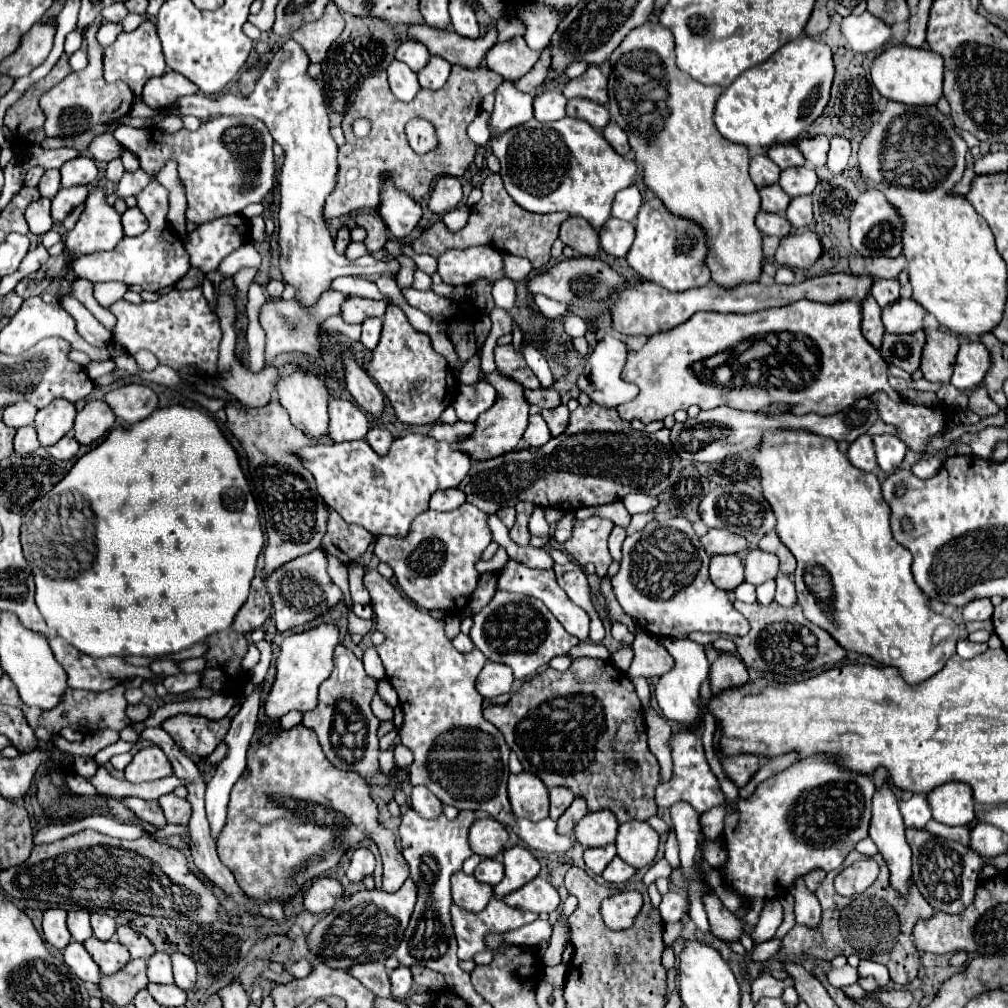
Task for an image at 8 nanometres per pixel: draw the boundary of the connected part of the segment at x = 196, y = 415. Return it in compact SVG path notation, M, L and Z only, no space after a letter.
M171 405L155 409L151 417L123 429L113 429L103 443L91 449L87 455L77 459L67 477L51 489L45 497L37 499L31 509L23 515L21 525L21 545L25 559L35 577L37 593L35 603L47 621L67 643L91 657L111 657L111 655L143 655L143 657L161 657L187 649L205 637L229 629L237 611L247 599L251 579L255 575L257 557L263 549L263 531L259 521L257 503L251 495L249 481L241 469L239 455L233 445L227 441L217 421L203 409Z

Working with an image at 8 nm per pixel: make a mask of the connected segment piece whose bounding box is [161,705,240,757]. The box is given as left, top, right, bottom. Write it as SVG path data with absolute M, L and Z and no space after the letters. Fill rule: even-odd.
M235 705L227 714L227 717L219 721L209 721L205 717L179 713L161 723L161 727L171 733L173 741L190 755L206 757L210 755L217 745L224 740L231 720L240 710L240 705Z

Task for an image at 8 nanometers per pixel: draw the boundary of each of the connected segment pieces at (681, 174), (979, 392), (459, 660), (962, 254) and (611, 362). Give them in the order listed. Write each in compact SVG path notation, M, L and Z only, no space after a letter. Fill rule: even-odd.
M645 23L633 29L612 53L611 64L635 49L655 51L661 57L669 91L669 115L665 119L665 129L655 137L639 135L631 131L623 117L617 119L617 123L629 133L629 145L635 151L635 161L643 165L645 187L651 189L663 205L671 209L671 213L695 221L705 231L709 257L717 259L707 261L713 283L731 289L731 285L759 281L763 271L763 235L755 227L755 215L761 209L761 199L749 177L747 147L721 137L713 123L713 107L723 89L719 85L703 85L677 69L671 31L659 23Z
M983 383L973 393L969 393L969 411L977 413L979 417L987 417L987 415L997 413L997 405L989 397L989 393L987 393Z
M369 571L363 583L371 595L375 611L375 629L385 635L377 653L385 665L387 681L399 695L399 705L405 713L399 729L401 743L415 755L409 767L411 785L423 785L441 803L453 805L459 811L471 809L491 815L527 843L527 847L543 853L567 853L575 841L557 835L555 821L527 821L513 815L507 799L507 761L509 747L495 725L483 719L483 697L475 689L475 679L485 665L479 649L459 653L443 633L443 621L433 619L429 613L419 611L407 597L403 597L385 577Z
M887 101L885 109L881 111L881 117L877 123L873 123L873 127L869 129L869 133L863 137L859 151L857 151L857 159L859 159L859 171L861 171L861 179L865 181L867 187L871 189L879 189L887 201L891 201L891 205L895 205L895 209L899 209L899 217L903 217L903 257L907 259L907 271L909 271L909 283L913 287L913 299L923 305L929 313L933 313L939 321L939 325L951 333L957 335L983 335L989 333L1003 315L1003 305L1007 301L1007 269L1005 269L1005 261L1001 259L1001 255L995 249L995 239L993 233L989 229L989 225L981 219L981 215L973 209L973 205L969 205L969 201L965 199L965 195L957 195L953 193L953 187L961 181L963 171L965 171L965 153L967 153L967 143L963 141L961 133L955 129L951 115L943 115L935 105L903 105L903 103L895 103L895 101Z
M605 335L597 343L595 351L589 355L585 369L578 377L579 389L586 392L591 401L611 409L631 401L639 393L639 389L635 385L629 385L629 395L621 395L625 383L621 381L619 375L625 361L627 361L625 343L613 335Z

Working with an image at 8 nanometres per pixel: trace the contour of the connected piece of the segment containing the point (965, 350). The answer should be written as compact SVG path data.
M967 341L961 345L955 361L951 385L959 391L967 391L983 381L989 369L989 351L979 341Z

